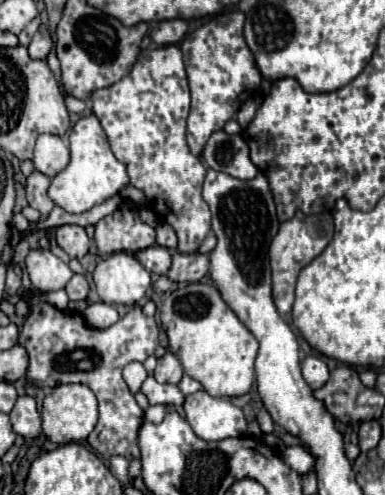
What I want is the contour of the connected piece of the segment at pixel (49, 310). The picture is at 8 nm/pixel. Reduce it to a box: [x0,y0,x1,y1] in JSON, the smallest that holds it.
[19,302,159,460]

